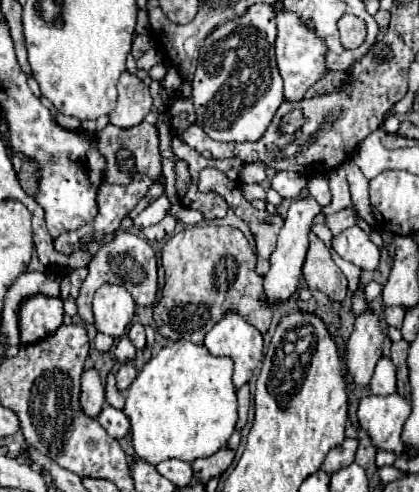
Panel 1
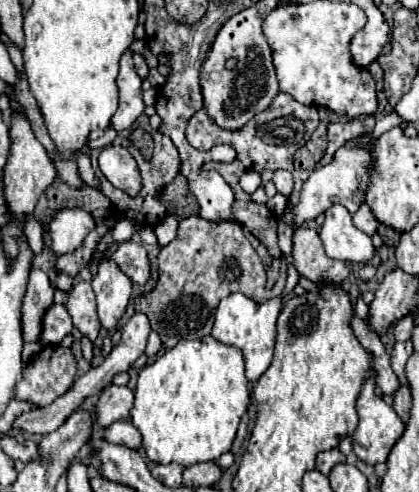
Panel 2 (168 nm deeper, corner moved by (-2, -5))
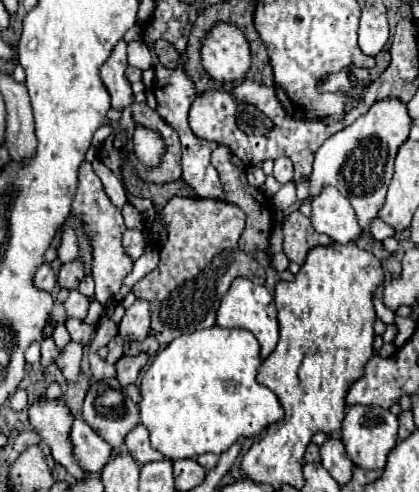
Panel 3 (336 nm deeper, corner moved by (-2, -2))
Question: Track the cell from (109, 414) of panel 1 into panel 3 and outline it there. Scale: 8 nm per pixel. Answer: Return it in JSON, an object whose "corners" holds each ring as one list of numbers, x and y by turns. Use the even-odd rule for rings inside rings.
{"corners":[[137,425,127,437,125,437,125,447,131,451,131,455,137,459,139,465,151,463,151,461,163,461,165,455,155,451,149,443,149,433,143,425]]}

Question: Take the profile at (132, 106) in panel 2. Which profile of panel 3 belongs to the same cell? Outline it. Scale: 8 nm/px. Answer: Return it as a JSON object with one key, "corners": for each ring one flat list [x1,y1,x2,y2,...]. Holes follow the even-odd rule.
{"corners":[[121,39,113,47,103,67,99,67,99,77,107,87,111,95,111,107,115,109,125,109,127,105,133,103,133,91,131,83,125,79,125,67,127,67,127,43]]}

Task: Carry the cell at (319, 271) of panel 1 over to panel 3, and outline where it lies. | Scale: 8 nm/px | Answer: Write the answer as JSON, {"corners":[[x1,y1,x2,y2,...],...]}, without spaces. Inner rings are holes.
{"corners":[[301,211,289,213,287,219,283,221,283,251,289,257,289,261,295,261,297,265,305,263,307,251,311,247,331,243,333,241,327,235,317,233,311,227,311,221]]}

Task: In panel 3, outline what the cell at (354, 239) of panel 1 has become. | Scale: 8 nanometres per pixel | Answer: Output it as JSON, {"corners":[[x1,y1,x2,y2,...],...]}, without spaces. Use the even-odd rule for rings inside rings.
{"corners":[[323,187,319,195,311,197,309,219,315,231,329,235,337,243,349,243,361,235,361,227,349,199,335,187]]}

